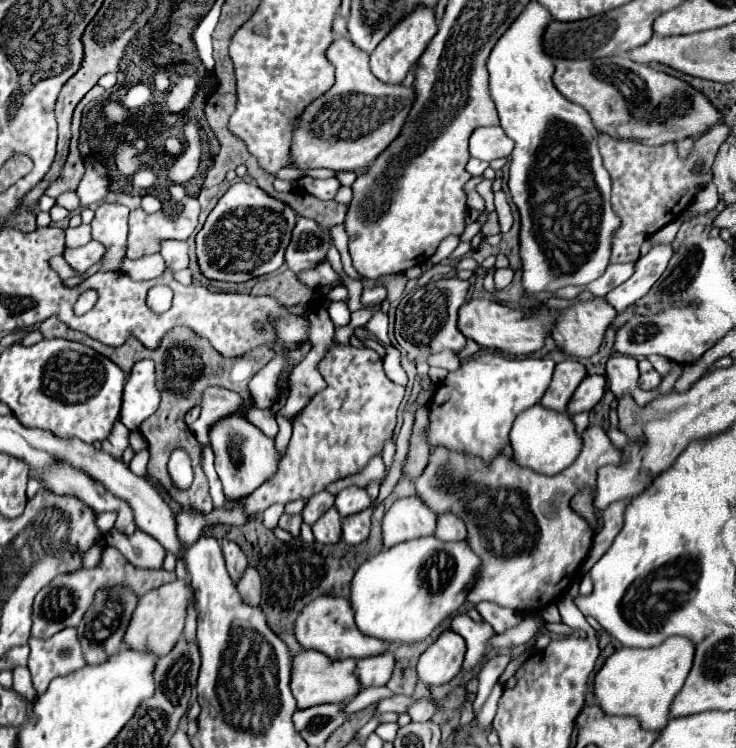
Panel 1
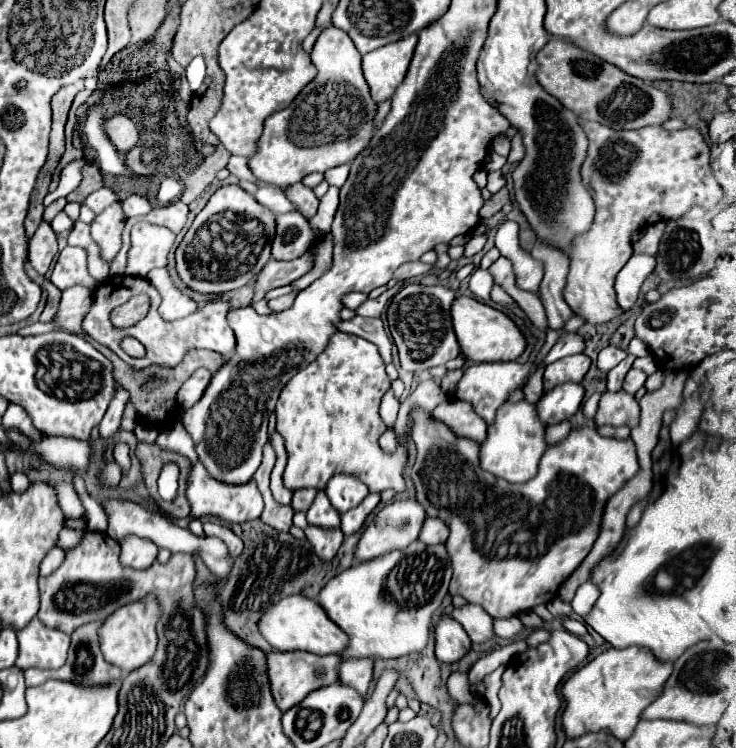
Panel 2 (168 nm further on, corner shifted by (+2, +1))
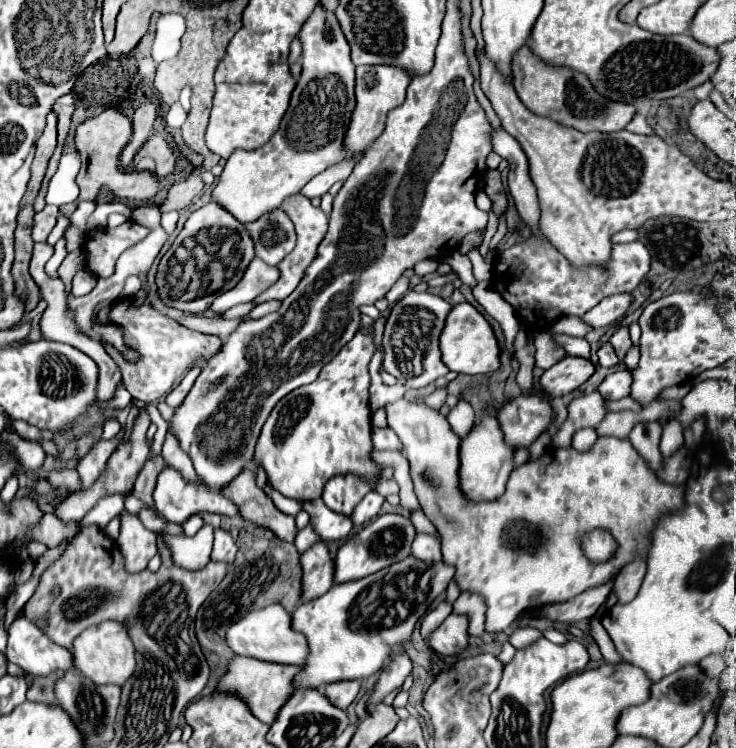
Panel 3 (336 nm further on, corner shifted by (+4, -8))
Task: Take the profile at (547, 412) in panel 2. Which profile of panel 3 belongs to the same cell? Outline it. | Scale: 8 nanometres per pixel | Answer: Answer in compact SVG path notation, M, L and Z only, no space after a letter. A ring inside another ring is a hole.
M520 395L498 413L510 447L530 447L554 423L556 411L544 395Z

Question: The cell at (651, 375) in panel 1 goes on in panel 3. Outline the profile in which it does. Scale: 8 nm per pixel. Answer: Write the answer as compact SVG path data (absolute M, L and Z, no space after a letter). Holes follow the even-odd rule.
M620 369L620 371L608 375L608 377L602 381L600 387L598 387L598 391L600 391L600 395L602 395L606 401L616 401L616 399L622 399L622 397L628 397L628 395L630 395L630 385L632 385L632 375L630 375L630 371Z

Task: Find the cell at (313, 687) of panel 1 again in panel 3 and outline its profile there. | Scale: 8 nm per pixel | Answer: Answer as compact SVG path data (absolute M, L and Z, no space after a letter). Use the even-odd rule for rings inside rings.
M236 657L230 661L228 673L222 677L218 689L220 691L234 691L240 697L244 697L246 703L250 705L250 711L260 721L270 725L278 717L282 703L286 703L286 699L298 689L294 685L294 679L300 671L302 671L302 665L292 667L292 665L280 665L280 663L262 663L260 659L250 659L250 657Z

